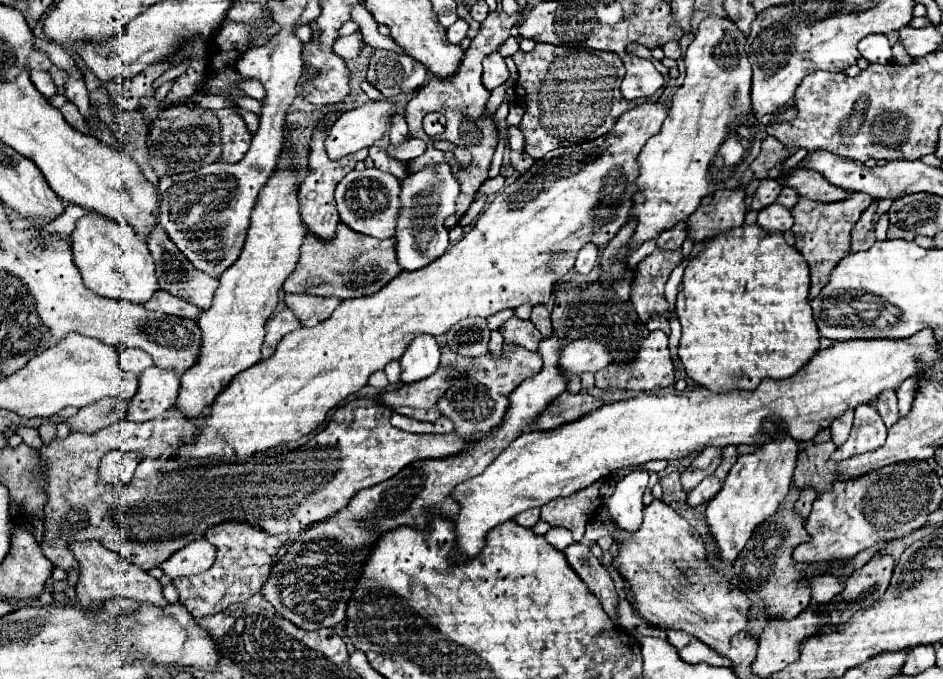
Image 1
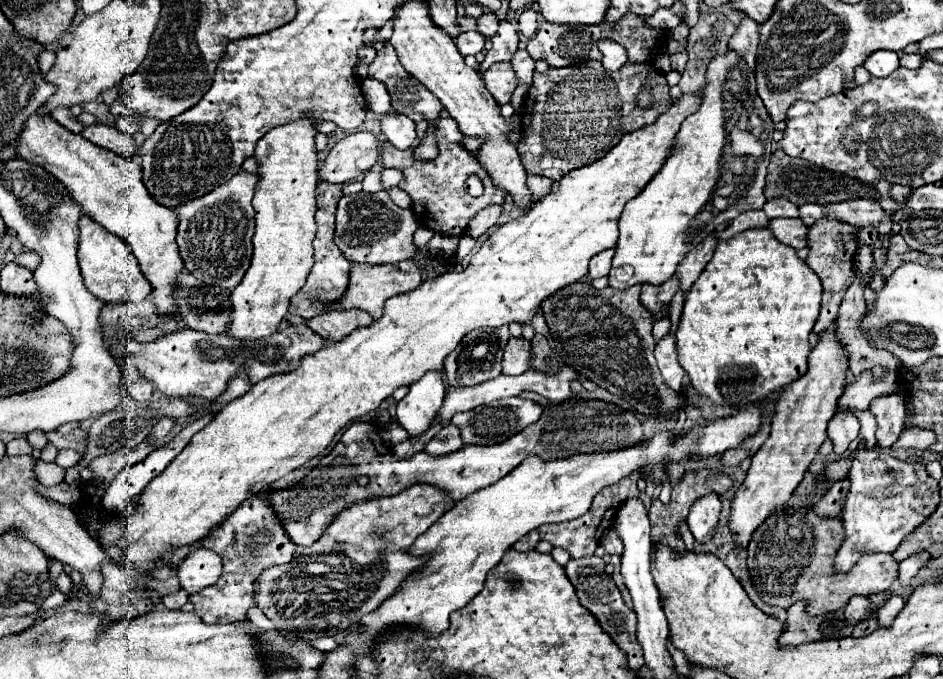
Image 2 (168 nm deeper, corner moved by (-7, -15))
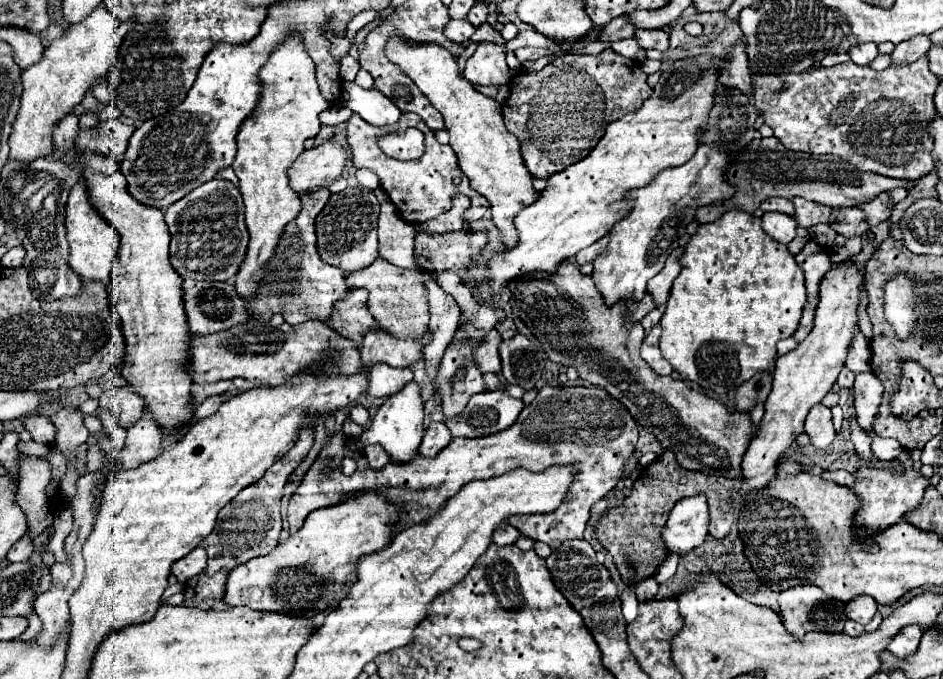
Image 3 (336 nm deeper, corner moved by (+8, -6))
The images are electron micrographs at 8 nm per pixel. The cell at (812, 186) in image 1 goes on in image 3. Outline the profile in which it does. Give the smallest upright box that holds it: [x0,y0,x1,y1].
[861,193,893,225]

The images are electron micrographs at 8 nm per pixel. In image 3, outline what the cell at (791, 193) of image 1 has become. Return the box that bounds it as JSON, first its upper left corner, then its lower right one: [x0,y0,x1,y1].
[793,199,831,227]

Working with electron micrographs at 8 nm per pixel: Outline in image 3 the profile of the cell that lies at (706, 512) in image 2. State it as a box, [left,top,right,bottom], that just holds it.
[661,495,709,555]

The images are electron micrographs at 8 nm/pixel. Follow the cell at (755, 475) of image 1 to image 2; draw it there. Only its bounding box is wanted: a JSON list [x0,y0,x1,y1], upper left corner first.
[728,328,846,548]

